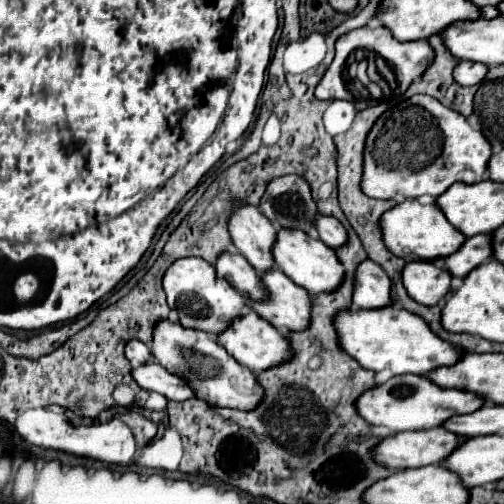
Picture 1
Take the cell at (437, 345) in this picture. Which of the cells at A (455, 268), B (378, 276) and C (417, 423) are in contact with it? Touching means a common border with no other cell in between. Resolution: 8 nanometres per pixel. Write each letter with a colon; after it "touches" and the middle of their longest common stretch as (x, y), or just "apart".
A: apart
B: touches (371, 308)
C: touches (410, 373)

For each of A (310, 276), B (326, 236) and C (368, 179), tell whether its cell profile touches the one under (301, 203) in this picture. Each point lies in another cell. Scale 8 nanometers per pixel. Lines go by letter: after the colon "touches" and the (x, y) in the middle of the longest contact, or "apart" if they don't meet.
A: touches (298, 229)
B: touches (313, 225)
C: apart

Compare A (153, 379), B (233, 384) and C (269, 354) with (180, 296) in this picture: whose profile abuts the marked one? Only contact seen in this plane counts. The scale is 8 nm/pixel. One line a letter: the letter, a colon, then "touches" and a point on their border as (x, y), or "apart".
A: apart
B: touches (193, 327)
C: touches (230, 323)

